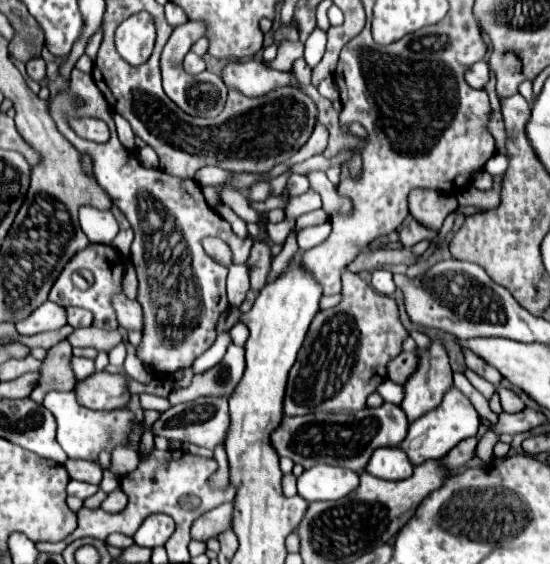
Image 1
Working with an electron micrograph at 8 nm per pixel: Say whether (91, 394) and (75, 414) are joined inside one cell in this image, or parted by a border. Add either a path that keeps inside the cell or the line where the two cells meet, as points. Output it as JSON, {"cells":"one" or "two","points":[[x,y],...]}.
{"cells":"two","points":[[75,389],[78,402],[82,406],[85,406],[90,410],[114,411],[126,408]]}

